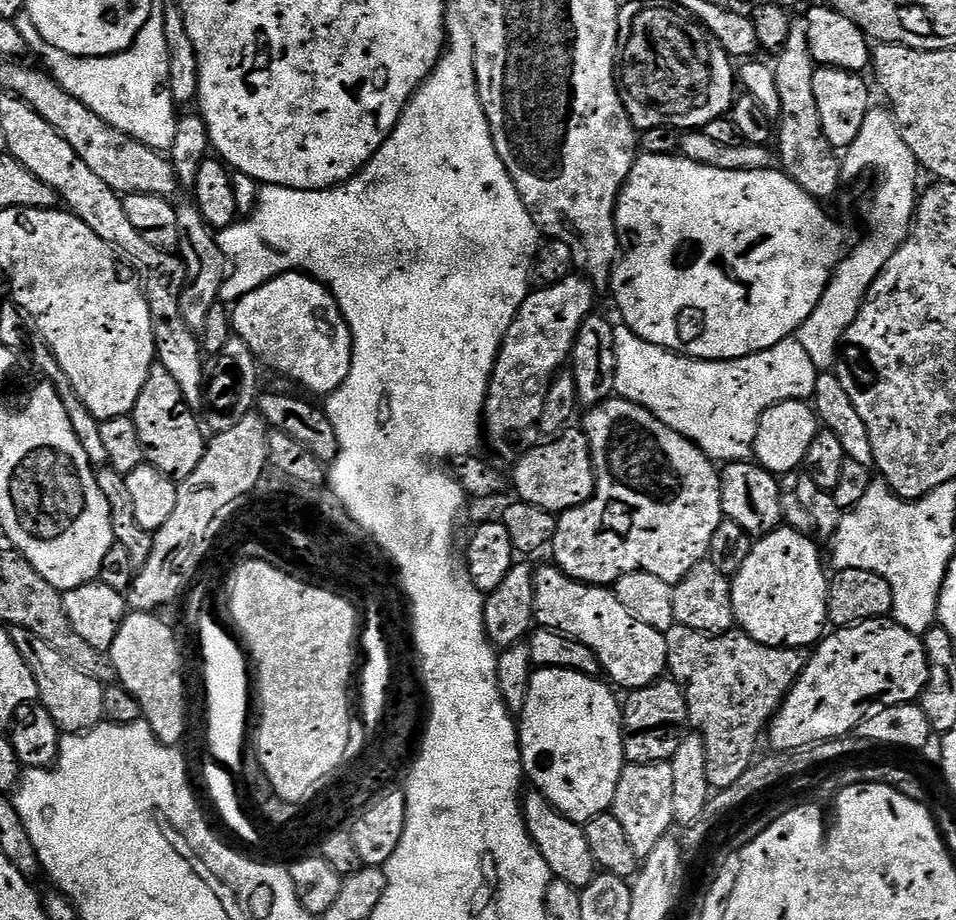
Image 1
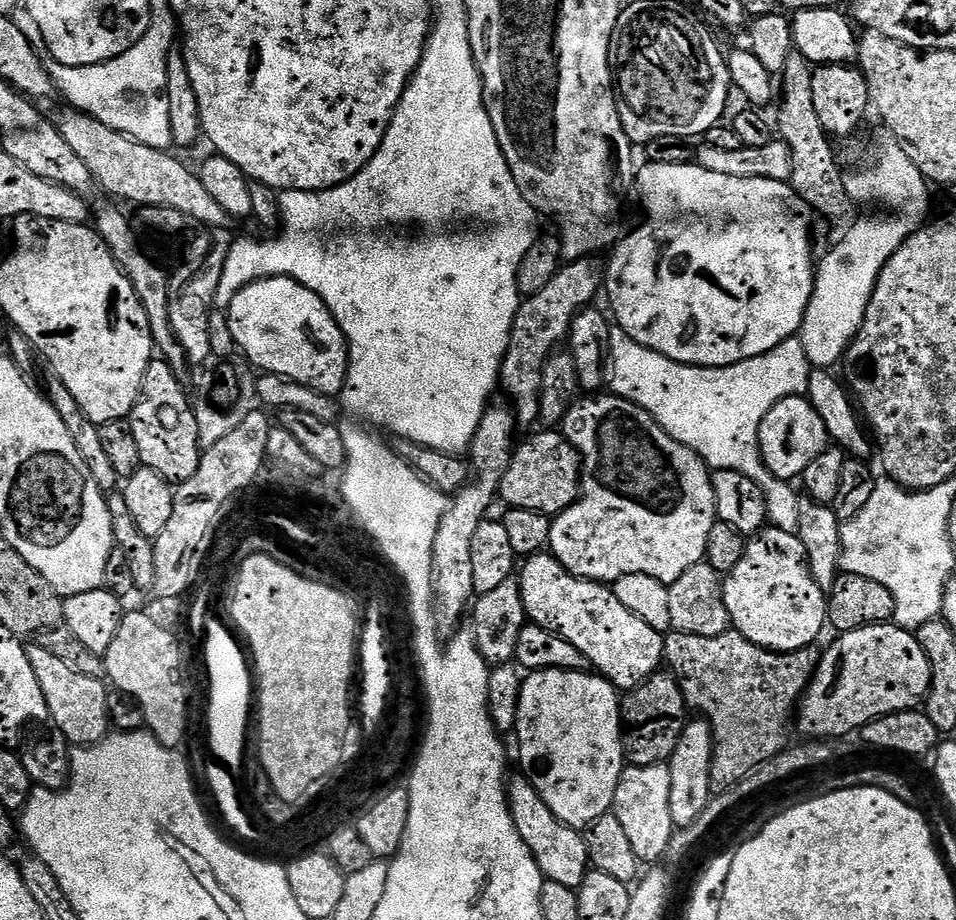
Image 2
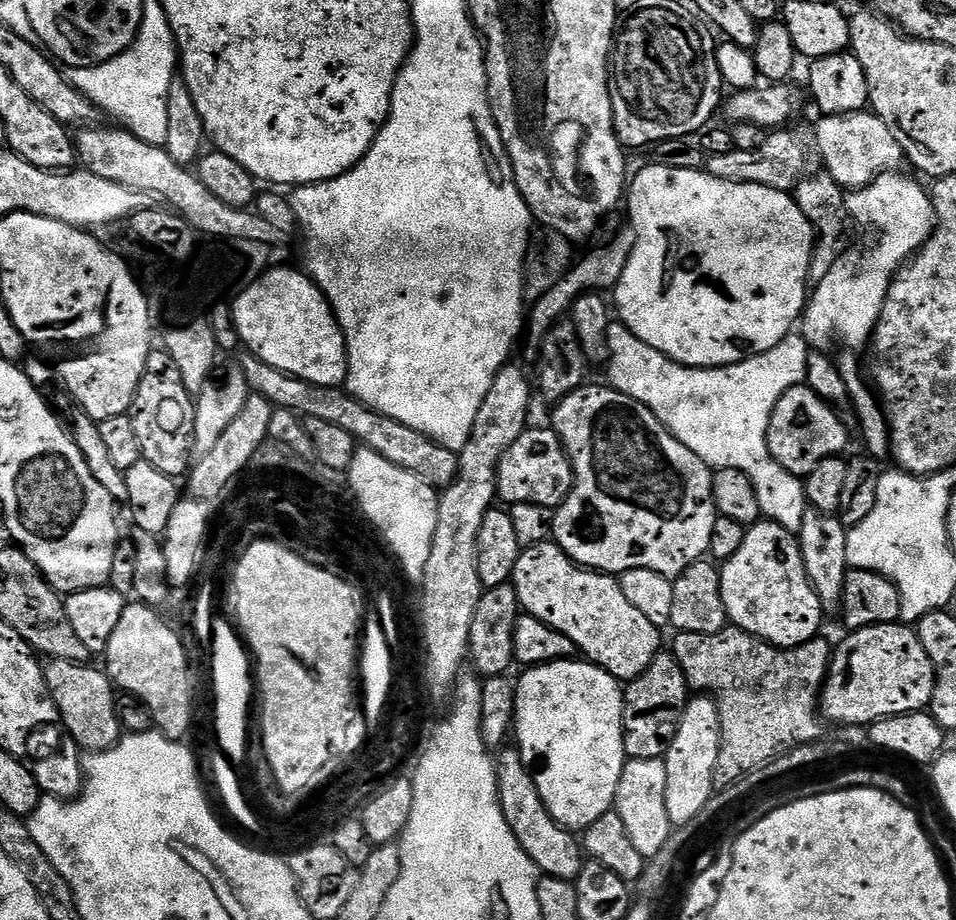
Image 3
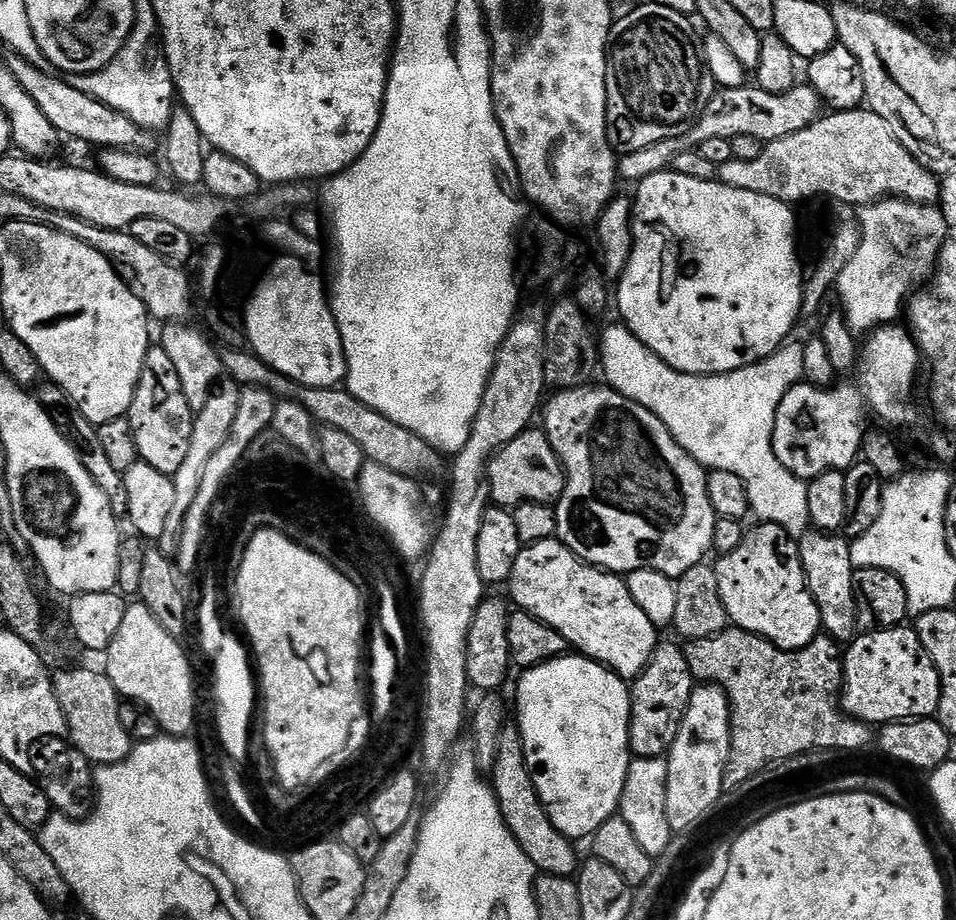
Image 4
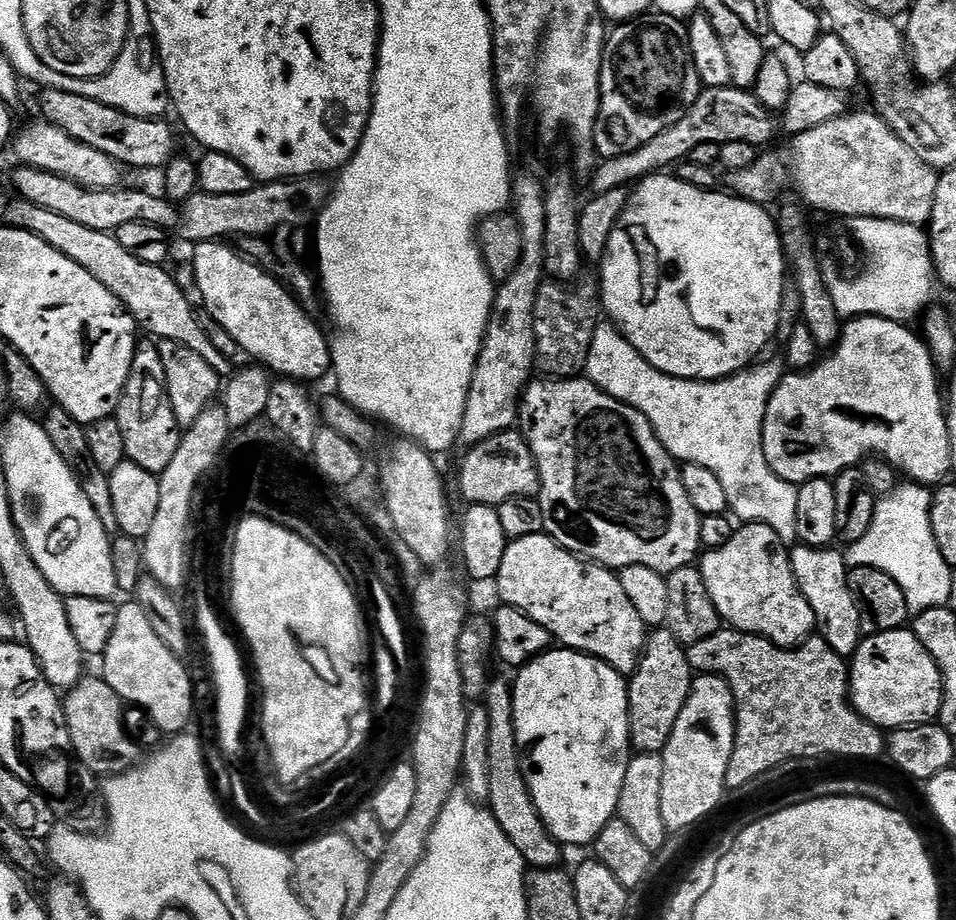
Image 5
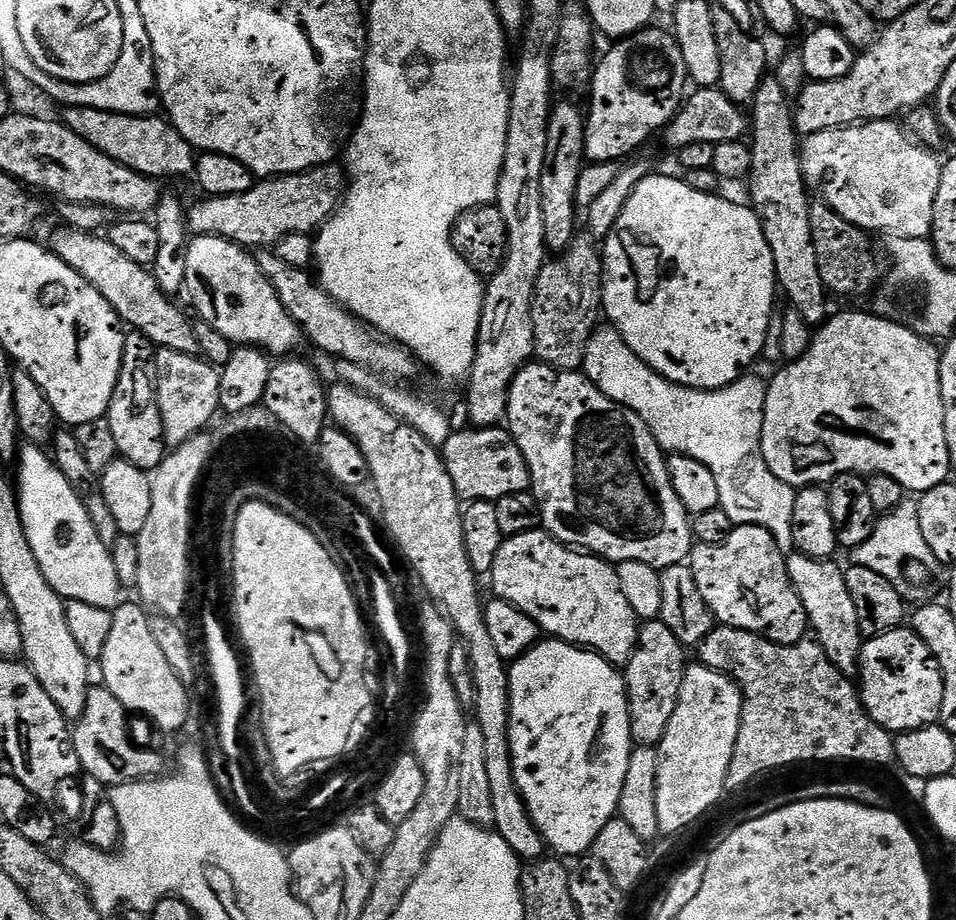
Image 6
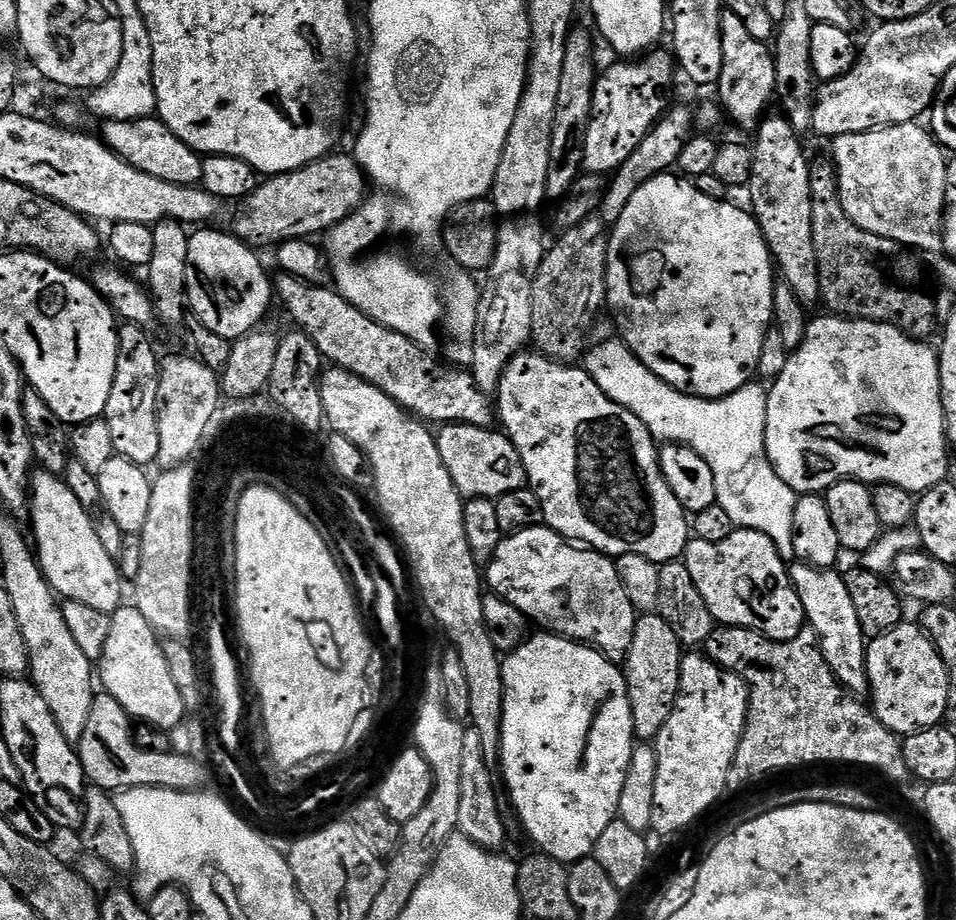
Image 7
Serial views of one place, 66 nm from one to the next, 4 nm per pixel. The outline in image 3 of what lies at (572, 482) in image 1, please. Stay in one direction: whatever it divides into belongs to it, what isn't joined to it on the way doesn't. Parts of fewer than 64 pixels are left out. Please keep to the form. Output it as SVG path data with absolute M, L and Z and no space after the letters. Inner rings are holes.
M548 426L525 428L518 442L514 442L514 446L504 451L496 468L496 490L499 499L504 499L508 506L533 504L555 510L570 494L573 479L572 459L560 437Z

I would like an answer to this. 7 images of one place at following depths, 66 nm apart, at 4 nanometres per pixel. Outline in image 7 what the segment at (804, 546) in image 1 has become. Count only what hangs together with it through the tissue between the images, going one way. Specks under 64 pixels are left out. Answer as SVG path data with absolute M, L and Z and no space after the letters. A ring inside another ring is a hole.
M736 528L726 542L715 544L689 539L682 563L690 570L690 578L694 578L694 586L698 586L698 594L702 594L717 625L749 628L771 640L792 640L806 627L802 602L792 585L789 565L766 534Z

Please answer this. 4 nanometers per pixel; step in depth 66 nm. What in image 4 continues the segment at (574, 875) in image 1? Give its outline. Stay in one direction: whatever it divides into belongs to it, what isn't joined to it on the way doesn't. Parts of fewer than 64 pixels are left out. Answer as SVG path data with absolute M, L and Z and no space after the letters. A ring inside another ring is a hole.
M505 723L504 728L500 731L500 737L496 743L494 766L490 769L490 787L496 793L496 801L505 826L510 830L510 834L514 834L518 846L522 846L526 858L530 858L537 873L545 876L571 877L578 868L576 852L572 849L575 848L573 841L563 836L552 825L543 802L538 798L524 761L524 747L520 741L520 730L515 723Z

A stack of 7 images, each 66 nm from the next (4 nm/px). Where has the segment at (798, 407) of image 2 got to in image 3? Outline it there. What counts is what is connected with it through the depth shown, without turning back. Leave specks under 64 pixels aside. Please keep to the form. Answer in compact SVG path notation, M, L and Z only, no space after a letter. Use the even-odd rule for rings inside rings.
M807 386L792 388L774 406L774 414L768 427L768 449L770 454L790 474L806 478L818 466L818 462L831 456L840 456L848 444L848 432L840 421L833 405L828 404Z

